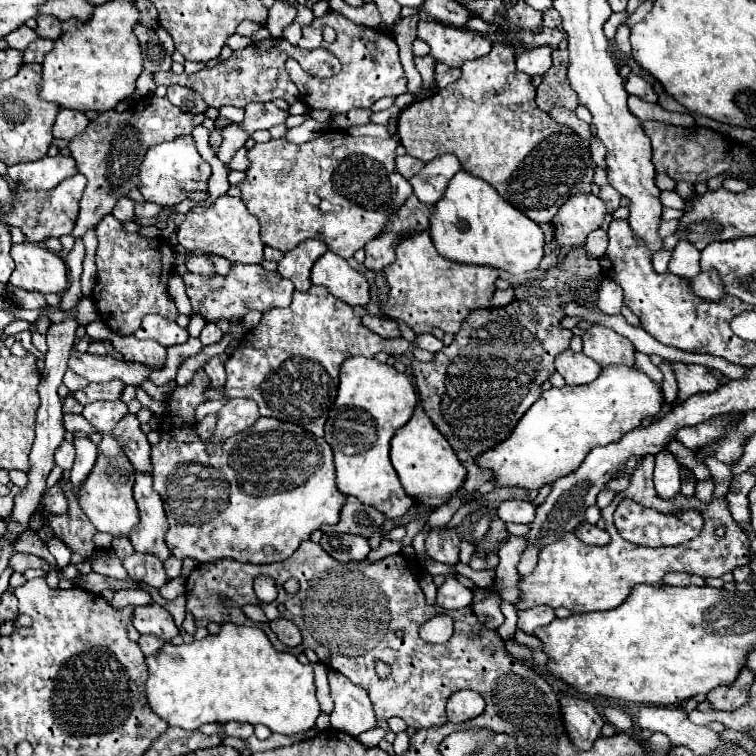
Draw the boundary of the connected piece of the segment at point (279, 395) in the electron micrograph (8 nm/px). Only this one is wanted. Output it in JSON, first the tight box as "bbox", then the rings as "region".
{"bbox":[226,286,410,436],"region":[[[312,286],[308,292],[294,292],[294,300],[288,308],[272,308],[264,312],[260,324],[242,338],[234,354],[226,360],[226,398],[252,398],[258,402],[260,414],[268,418],[276,418],[282,422],[292,422],[316,436],[324,436],[324,426],[328,420],[328,412],[338,392],[338,372],[340,364],[350,356],[366,356],[372,358],[378,352],[386,352],[390,356],[400,356],[410,348],[410,342],[404,338],[386,340],[368,330],[360,316],[352,310],[352,306],[334,298],[324,286]]]}

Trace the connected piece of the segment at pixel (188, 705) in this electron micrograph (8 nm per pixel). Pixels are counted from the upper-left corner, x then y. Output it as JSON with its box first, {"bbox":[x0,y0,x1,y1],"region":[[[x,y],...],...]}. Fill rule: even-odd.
{"bbox":[146,622,320,734],"region":[[[226,622],[222,624],[220,634],[208,634],[204,640],[194,640],[192,644],[164,644],[158,654],[146,658],[148,664],[148,682],[146,696],[150,708],[164,718],[170,726],[180,726],[184,730],[196,730],[206,722],[248,722],[264,724],[278,734],[296,734],[306,732],[314,726],[320,706],[316,700],[314,672],[310,664],[300,664],[298,658],[290,652],[280,652],[272,646],[268,634],[260,628],[240,626]]]}

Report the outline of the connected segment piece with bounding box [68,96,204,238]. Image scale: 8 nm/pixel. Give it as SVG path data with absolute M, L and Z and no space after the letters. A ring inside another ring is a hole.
M146 96L142 100L144 102L128 108L126 112L102 112L86 126L84 132L68 142L70 156L76 160L80 174L88 178L88 186L80 200L80 216L72 230L74 238L82 238L88 230L96 228L98 222L112 212L120 198L138 188L138 168L144 160L146 148L172 140L176 136L190 134L204 120L204 114L188 114L170 104L168 98Z

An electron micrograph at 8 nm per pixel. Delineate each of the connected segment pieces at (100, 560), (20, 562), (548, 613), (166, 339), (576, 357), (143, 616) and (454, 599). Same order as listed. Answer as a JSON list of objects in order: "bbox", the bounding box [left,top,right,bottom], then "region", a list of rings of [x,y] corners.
[{"bbox":[90,552,128,578],"region":[[[98,552],[90,558],[92,570],[110,578],[128,578],[126,568],[122,566],[122,560],[112,552]]]},{"bbox":[10,552,52,574],"region":[[[14,552],[12,554],[10,568],[14,572],[20,572],[20,574],[24,574],[28,568],[40,568],[44,572],[52,570],[52,566],[44,558],[38,558],[38,556],[32,556],[32,554],[22,554],[22,552]]]},{"bbox":[518,606,556,634],"region":[[[534,606],[534,608],[528,608],[528,610],[520,610],[518,618],[520,618],[518,628],[524,630],[526,634],[534,634],[534,630],[538,626],[550,624],[556,616],[554,616],[554,610],[548,608],[548,606]]]},{"bbox":[134,314,190,348],"region":[[[148,314],[148,318],[144,318],[142,326],[136,330],[134,336],[140,340],[154,338],[156,342],[160,342],[166,348],[174,346],[174,344],[184,344],[190,338],[186,328],[178,326],[174,320],[168,320],[160,314]]]},{"bbox":[556,350,602,384],"region":[[[566,350],[556,356],[556,370],[562,374],[566,384],[590,384],[600,376],[602,366],[584,352]]]},{"bbox":[132,604,180,642],"region":[[[160,604],[136,606],[132,624],[140,634],[152,634],[164,642],[168,642],[180,634],[172,616]]]},{"bbox":[436,576,472,610],"region":[[[446,576],[446,582],[438,586],[438,596],[436,596],[436,606],[444,610],[462,610],[472,604],[472,590],[460,584],[454,576]]]}]

